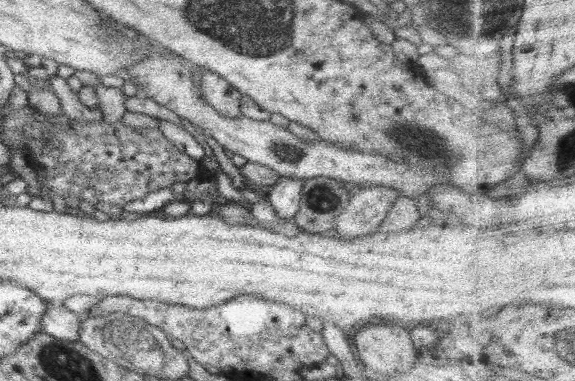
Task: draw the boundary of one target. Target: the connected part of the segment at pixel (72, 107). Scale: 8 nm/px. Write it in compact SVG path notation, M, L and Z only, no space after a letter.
M58 75L48 78L52 91L57 95L62 106L62 112L71 120L80 123L90 123L103 120L102 112L99 109L87 108L77 96L77 93L69 87L67 79Z

